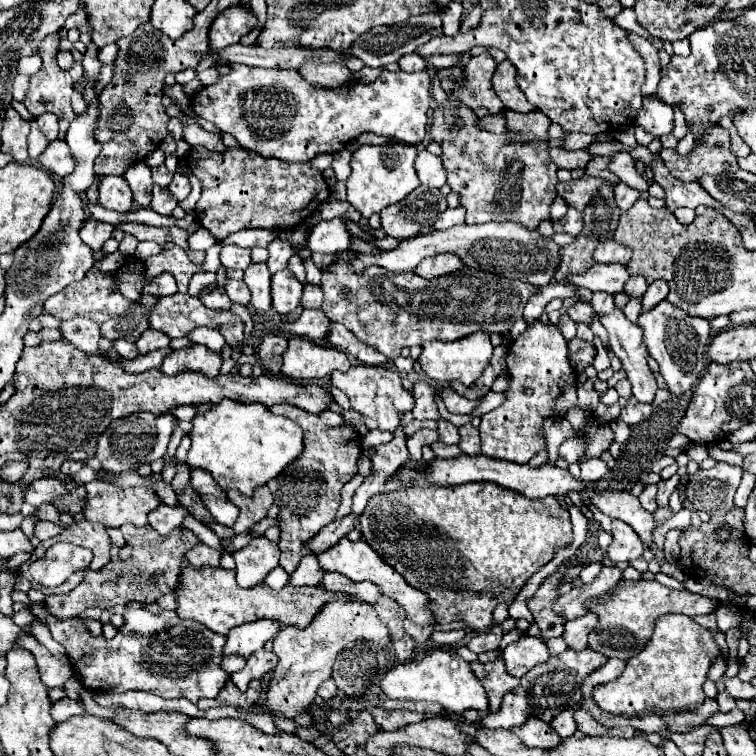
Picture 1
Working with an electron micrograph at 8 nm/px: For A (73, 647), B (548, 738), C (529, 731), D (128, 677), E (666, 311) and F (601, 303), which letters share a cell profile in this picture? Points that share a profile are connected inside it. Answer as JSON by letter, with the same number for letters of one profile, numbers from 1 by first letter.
{"A":1,"B":2,"C":2,"D":1,"E":3,"F":4}

